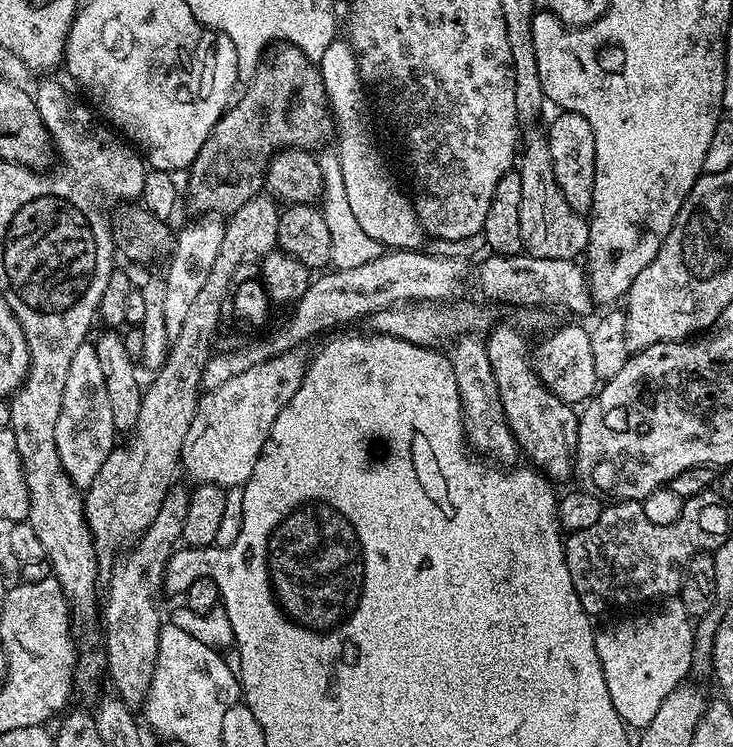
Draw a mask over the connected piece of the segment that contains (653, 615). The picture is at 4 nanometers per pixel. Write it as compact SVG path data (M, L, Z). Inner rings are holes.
M668 598L653 608L656 608L653 612L616 620L596 632L596 649L602 662L602 674L606 674L606 690L610 690L610 702L614 702L614 710L618 710L625 725L632 730L648 725L654 719L654 714L658 714L658 706L666 702L666 696L689 679L688 671L692 668L692 656L696 652L694 620L689 616L684 603L678 598Z

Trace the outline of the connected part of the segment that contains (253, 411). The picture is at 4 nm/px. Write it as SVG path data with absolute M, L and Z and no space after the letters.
M300 350L282 352L266 362L258 362L258 366L250 366L250 370L242 370L242 374L234 374L230 382L222 382L222 386L205 391L199 397L196 413L190 422L190 430L186 430L186 442L180 455L183 471L188 471L192 482L218 484L227 490L239 488L248 481L250 474L254 474L254 466L266 446L278 414L302 386L305 367L306 356L304 360Z

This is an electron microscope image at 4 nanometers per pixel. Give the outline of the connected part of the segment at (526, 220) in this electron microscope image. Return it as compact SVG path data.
M536 132L518 156L518 171L522 178L522 242L524 252L538 258L566 258L576 260L588 251L588 220L576 212L562 194L562 186L554 176L554 162L550 162L548 137Z

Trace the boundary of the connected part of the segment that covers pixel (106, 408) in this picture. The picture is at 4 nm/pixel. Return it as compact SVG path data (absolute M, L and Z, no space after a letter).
M85 342L78 346L70 362L62 410L58 410L58 422L54 426L54 442L66 474L81 490L87 490L90 482L94 482L98 470L102 470L102 462L106 462L112 449L117 447L114 413L110 410L110 398L106 398L106 382L102 379L102 365L98 363L95 343Z

